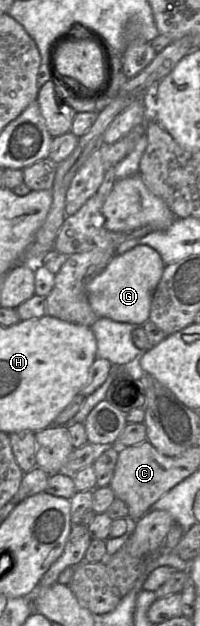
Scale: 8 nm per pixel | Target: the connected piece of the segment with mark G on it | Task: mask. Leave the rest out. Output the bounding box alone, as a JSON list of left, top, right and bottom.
[86,245,165,326]

